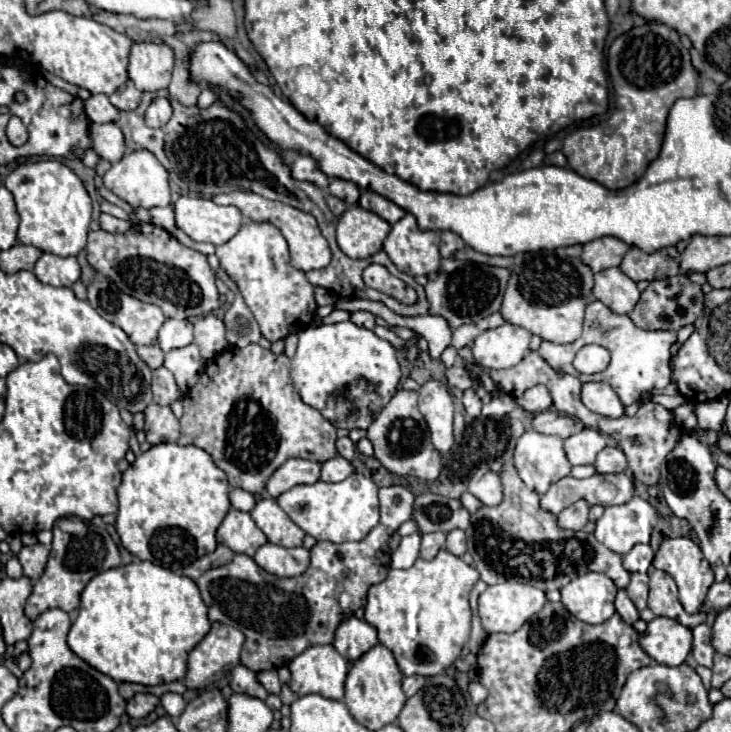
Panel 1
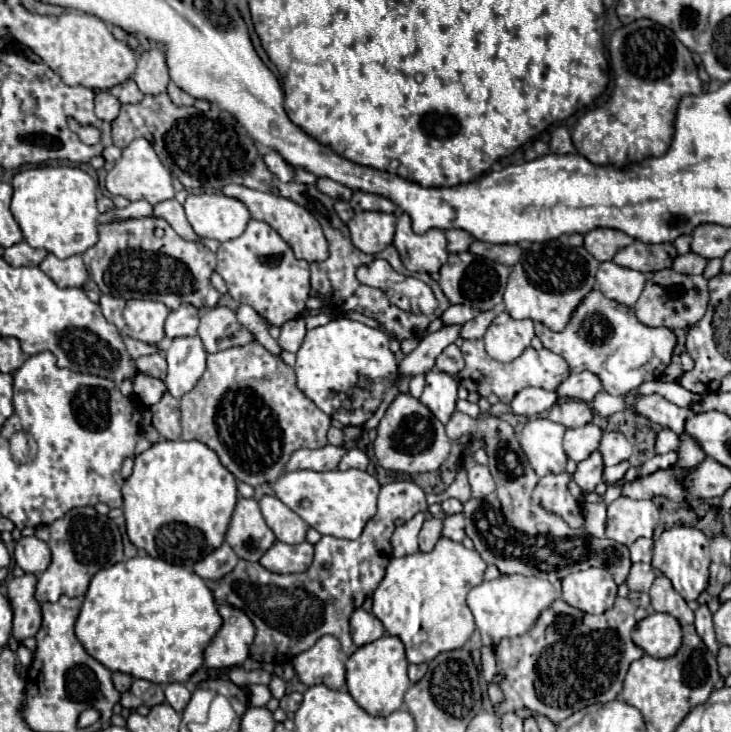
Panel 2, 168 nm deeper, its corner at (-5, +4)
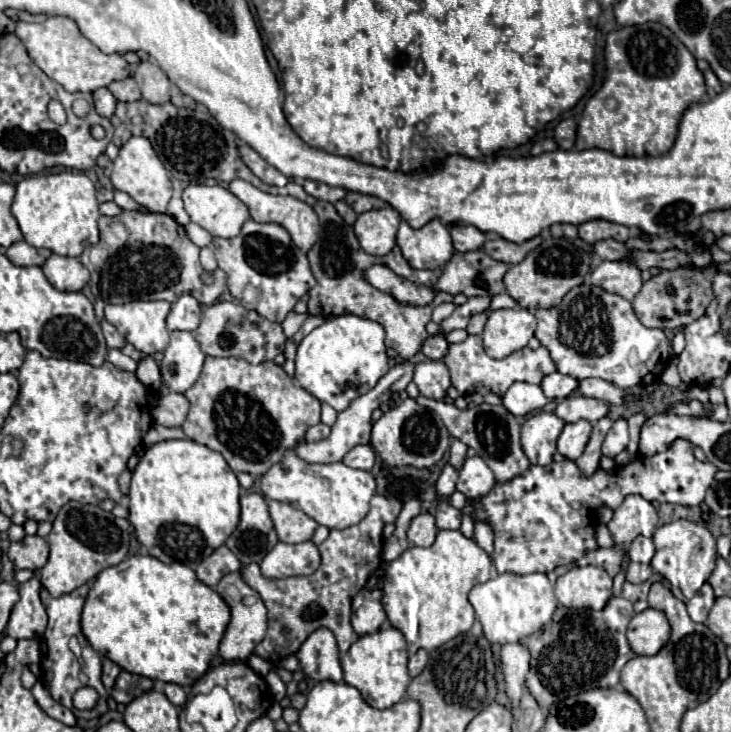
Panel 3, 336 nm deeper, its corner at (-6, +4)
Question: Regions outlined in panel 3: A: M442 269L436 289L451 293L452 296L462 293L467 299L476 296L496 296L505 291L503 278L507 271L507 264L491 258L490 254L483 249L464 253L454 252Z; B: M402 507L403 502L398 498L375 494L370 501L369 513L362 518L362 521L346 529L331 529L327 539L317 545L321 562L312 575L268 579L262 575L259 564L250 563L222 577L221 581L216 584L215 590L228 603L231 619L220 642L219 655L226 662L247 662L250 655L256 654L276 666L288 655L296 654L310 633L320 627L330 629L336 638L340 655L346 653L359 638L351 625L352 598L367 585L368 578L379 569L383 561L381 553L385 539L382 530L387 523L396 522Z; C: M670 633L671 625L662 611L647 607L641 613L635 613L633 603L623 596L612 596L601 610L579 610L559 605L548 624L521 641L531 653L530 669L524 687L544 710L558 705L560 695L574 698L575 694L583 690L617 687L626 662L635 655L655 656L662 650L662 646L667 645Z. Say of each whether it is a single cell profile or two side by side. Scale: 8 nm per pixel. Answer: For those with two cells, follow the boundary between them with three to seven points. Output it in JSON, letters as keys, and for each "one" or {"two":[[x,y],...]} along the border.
{"A":"one","B":{"two":[[242,568],[242,578],[258,593],[266,609],[266,631],[254,647],[253,653]]},"C":{"two":[[635,613],[627,623],[625,630],[627,644],[635,654]]}}

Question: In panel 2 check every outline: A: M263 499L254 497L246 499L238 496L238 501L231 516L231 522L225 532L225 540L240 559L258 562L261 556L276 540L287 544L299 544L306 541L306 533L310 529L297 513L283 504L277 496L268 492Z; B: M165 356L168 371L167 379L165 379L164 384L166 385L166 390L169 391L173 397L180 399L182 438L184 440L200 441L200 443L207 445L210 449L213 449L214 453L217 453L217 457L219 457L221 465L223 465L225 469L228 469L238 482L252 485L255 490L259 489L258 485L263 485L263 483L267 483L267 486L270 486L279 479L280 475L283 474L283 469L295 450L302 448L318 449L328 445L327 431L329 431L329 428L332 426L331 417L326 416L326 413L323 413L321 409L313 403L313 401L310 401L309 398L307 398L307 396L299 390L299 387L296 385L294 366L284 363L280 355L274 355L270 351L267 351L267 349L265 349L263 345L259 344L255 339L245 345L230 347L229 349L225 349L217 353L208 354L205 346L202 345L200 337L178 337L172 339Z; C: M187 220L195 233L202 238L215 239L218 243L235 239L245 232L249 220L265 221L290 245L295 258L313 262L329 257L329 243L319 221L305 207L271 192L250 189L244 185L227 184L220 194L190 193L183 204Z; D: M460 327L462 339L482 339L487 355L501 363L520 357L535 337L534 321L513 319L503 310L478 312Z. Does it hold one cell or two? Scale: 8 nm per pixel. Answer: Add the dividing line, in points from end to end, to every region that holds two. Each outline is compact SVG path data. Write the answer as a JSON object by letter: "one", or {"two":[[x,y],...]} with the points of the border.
{"A":{"two":[[258,499],[260,513],[276,539]]},"B":{"two":[[207,353],[205,368],[202,374],[195,384],[179,398]]},"C":{"two":[[221,194],[237,198],[252,217]]},"D":{"two":[[497,311],[488,325],[482,338]]}}

